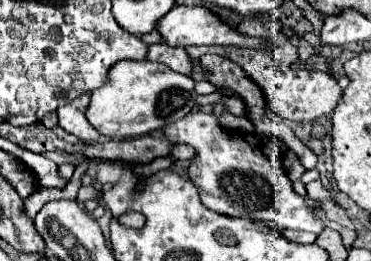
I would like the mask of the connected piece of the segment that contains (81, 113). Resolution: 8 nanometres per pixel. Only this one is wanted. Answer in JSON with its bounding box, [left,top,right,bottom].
[58,95,100,143]

